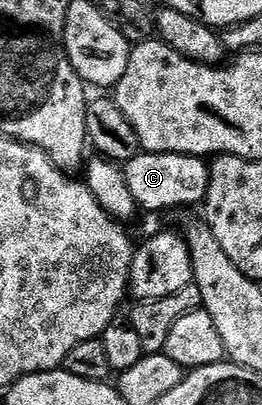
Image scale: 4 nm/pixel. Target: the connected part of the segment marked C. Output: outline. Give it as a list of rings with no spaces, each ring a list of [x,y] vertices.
[[[145,153],[131,157],[123,166],[124,178],[141,210],[156,213],[175,201],[184,205],[199,206],[208,194],[208,171],[210,165],[203,157],[189,157],[187,153]]]

